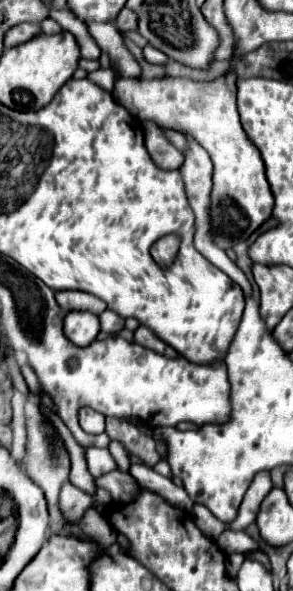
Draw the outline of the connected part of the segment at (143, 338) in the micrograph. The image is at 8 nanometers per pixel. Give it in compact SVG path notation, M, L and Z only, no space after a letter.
M140 326L136 332L134 332L134 338L136 338L136 342L140 344L140 346L144 346L144 348L148 348L148 350L156 350L158 354L162 354L162 356L170 356L170 358L178 358L178 354L166 344L166 342L162 342L150 328L146 328L146 326Z

